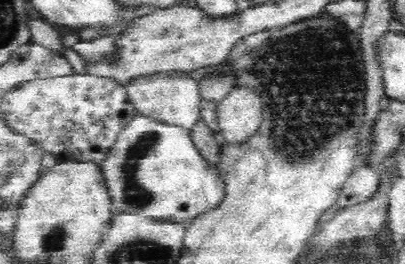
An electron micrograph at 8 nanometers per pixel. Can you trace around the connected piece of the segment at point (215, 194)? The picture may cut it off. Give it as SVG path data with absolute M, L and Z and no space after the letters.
M138 114L137 117L133 117L133 121L119 133L117 141L99 164L101 165L101 172L103 172L103 176L105 176L105 184L107 184L107 189L112 199L113 216L118 213L136 213L143 217L188 224L203 215L203 213L209 213L209 211L217 209L217 207L223 203L223 197L225 197L225 182L223 182L218 166L211 166L209 160L205 158L205 155L199 152L199 148L195 147L195 142L193 141L192 133L189 129L183 128L183 126L169 125L167 122L157 121L154 118L142 116L141 114Z

